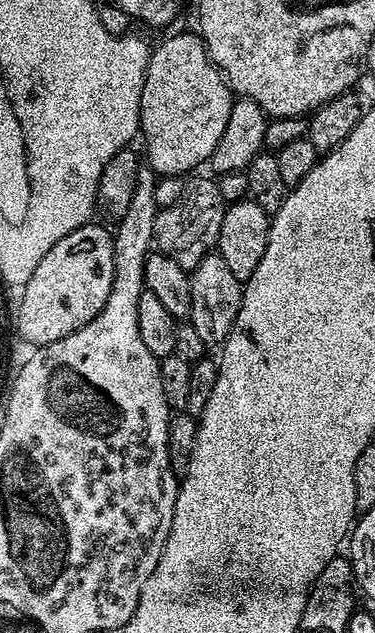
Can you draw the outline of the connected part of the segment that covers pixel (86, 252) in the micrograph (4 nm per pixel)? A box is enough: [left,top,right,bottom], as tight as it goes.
[16,221,114,348]

